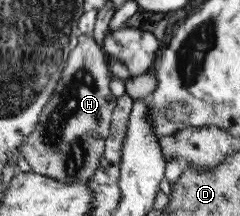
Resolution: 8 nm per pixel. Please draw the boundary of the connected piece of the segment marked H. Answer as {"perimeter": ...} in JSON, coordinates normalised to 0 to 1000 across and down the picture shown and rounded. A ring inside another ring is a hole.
{"perimeter":[[[329,157],[254,356],[179,486],[138,606],[79,671],[79,718],[163,810],[300,852],[363,838],[404,782],[483,449],[454,426],[450,269],[388,167]]]}

